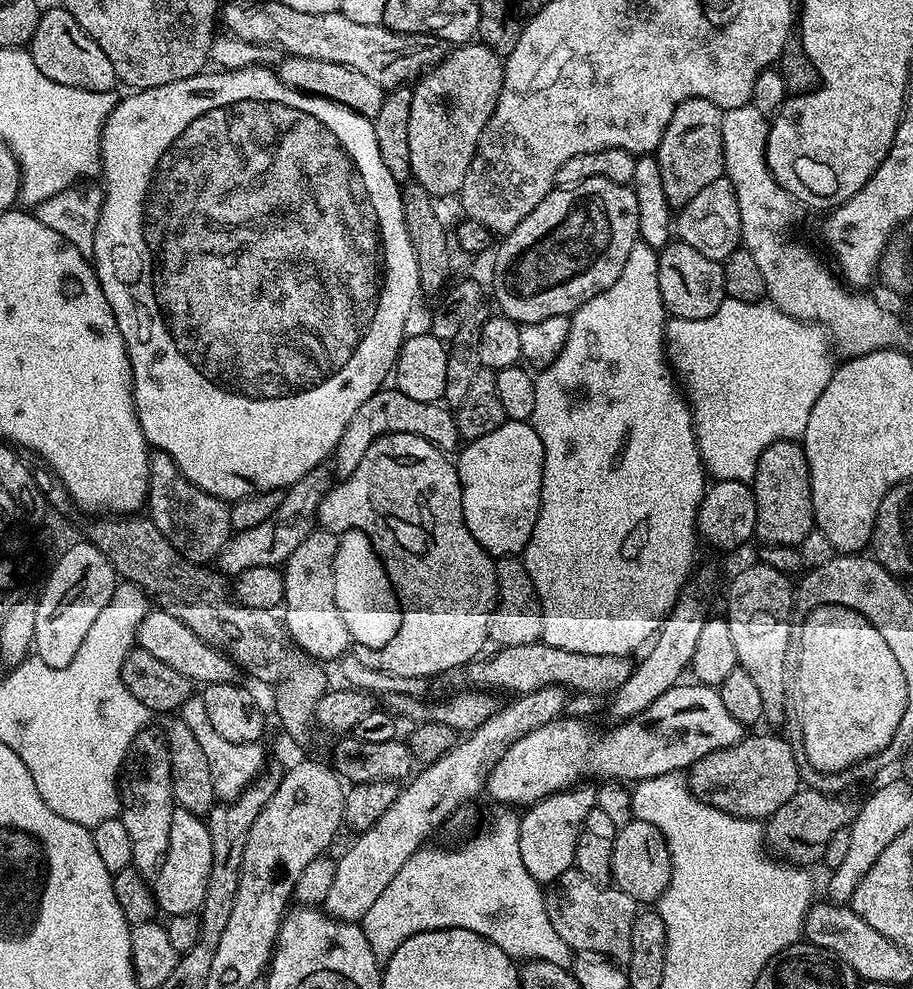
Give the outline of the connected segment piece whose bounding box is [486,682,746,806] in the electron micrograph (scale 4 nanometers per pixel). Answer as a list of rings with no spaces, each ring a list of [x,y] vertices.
[[[681,682],[666,690],[662,698],[654,698],[654,702],[650,702],[645,712],[639,712],[629,720],[617,723],[613,732],[592,733],[590,725],[592,724],[583,719],[557,718],[518,738],[504,751],[488,773],[487,795],[492,795],[500,806],[531,806],[556,792],[577,787],[583,781],[580,780],[583,776],[588,782],[639,782],[655,776],[671,776],[691,768],[694,762],[706,758],[706,754],[714,754],[714,750],[734,746],[746,735],[745,725],[727,712],[719,691],[695,682]]]

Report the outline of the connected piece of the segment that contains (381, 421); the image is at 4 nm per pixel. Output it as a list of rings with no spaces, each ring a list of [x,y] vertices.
[[[385,386],[372,396],[364,397],[362,406],[358,406],[358,414],[354,414],[354,418],[350,418],[342,428],[342,438],[338,438],[336,448],[330,453],[330,467],[335,479],[341,481],[350,478],[350,474],[358,470],[366,450],[379,436],[386,434],[418,434],[418,438],[426,438],[426,442],[449,454],[455,453],[462,444],[451,407],[440,402],[417,402],[394,386]]]

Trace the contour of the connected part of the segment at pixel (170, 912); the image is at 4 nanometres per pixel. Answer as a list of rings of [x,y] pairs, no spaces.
[[[173,807],[170,818],[170,846],[164,855],[162,866],[154,877],[156,907],[165,917],[191,916],[199,913],[202,898],[206,898],[206,878],[210,878],[210,830],[201,817],[190,810]]]

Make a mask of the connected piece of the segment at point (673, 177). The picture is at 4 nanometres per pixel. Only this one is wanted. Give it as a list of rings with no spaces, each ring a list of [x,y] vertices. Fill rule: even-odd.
[[[686,98],[686,102],[674,110],[674,118],[670,118],[662,142],[654,153],[658,170],[662,170],[662,190],[666,190],[666,198],[673,209],[683,208],[698,190],[724,175],[723,117],[722,109],[706,98]]]

